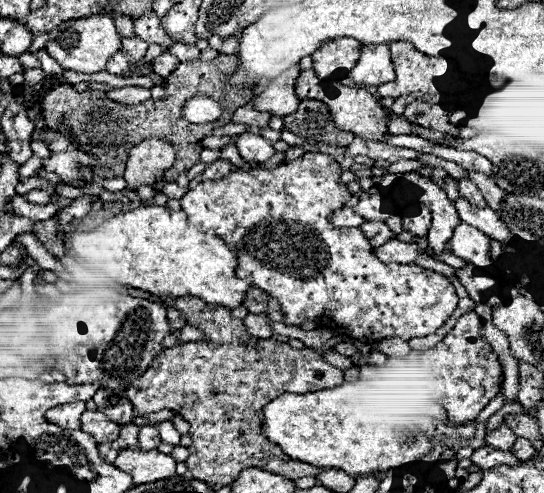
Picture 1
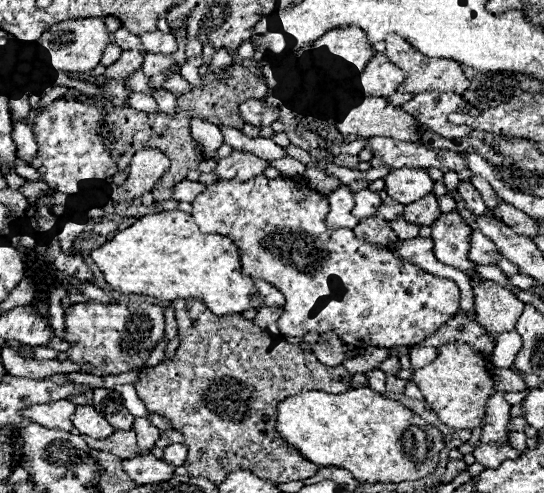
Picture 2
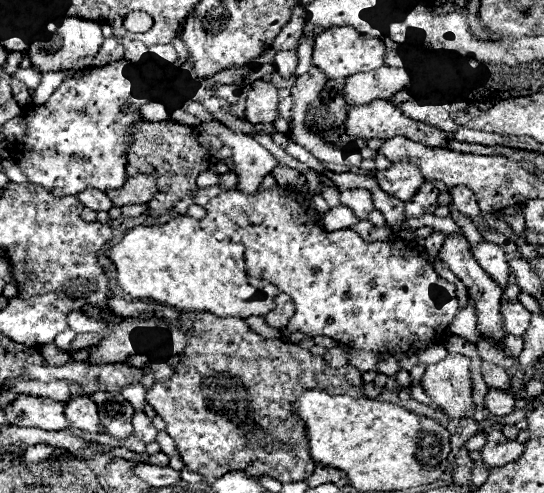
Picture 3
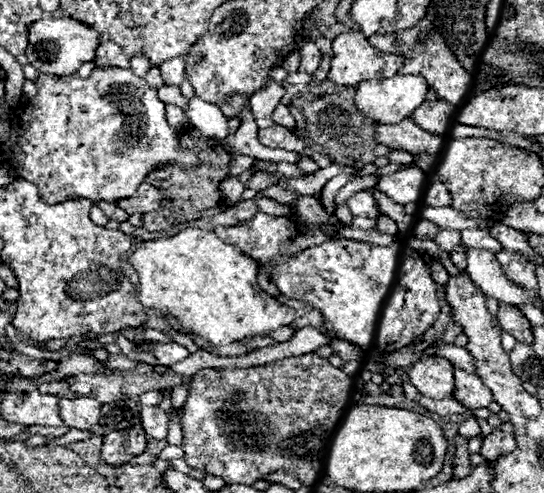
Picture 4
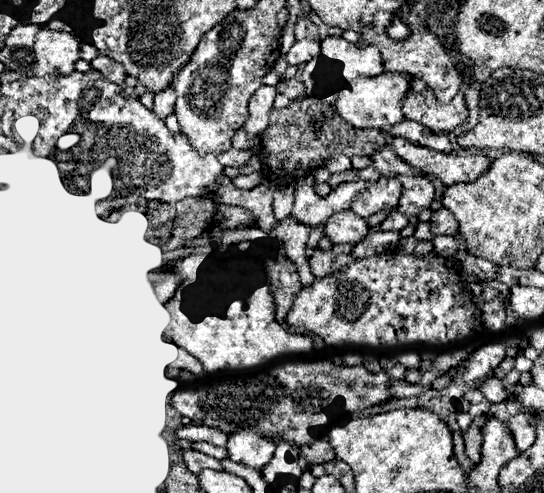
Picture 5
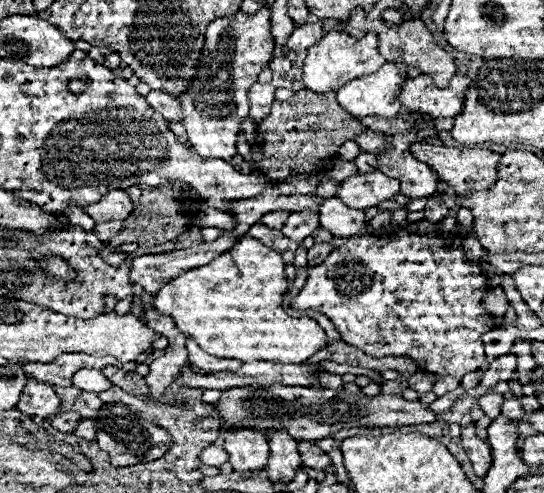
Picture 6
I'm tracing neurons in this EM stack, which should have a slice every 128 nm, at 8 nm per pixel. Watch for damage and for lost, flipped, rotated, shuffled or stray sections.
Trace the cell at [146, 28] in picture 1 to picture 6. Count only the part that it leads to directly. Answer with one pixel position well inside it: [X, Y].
[169, 107]

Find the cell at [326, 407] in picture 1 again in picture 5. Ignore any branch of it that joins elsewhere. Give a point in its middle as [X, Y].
[409, 453]

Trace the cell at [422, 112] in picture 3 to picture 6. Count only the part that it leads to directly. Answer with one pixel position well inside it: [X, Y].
[419, 94]

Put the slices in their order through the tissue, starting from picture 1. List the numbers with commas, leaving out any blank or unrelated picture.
1, 2, 3, 4, 5, 6

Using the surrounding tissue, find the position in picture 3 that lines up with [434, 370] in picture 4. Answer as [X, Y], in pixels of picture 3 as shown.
[447, 375]

